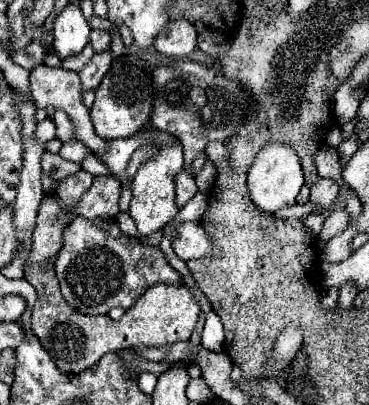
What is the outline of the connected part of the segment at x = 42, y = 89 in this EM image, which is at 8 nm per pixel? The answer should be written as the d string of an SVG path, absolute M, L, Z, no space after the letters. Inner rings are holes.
M38 65L36 69L32 69L30 73L30 91L32 91L32 99L36 101L38 107L54 107L54 109L62 109L70 115L70 119L74 121L76 127L76 137L84 143L90 145L90 151L94 151L96 155L104 155L108 149L108 141L98 137L94 133L92 121L90 121L90 109L82 103L82 91L80 91L80 75L76 71L66 71L66 69L50 69L46 65Z

